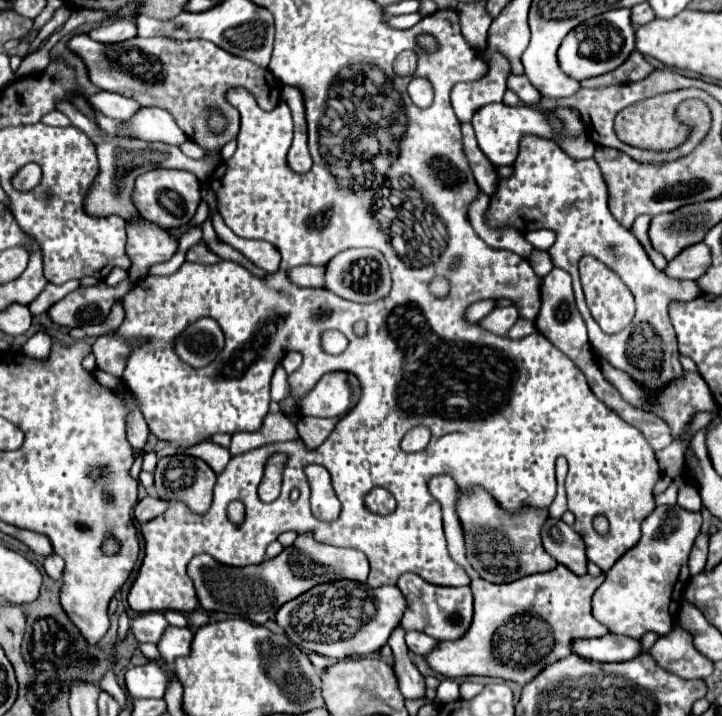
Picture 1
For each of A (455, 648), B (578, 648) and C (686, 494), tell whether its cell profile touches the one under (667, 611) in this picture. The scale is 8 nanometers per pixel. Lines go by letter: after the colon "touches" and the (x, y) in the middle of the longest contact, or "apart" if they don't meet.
A: touches (591, 606)
B: touches (624, 635)
C: touches (686, 509)

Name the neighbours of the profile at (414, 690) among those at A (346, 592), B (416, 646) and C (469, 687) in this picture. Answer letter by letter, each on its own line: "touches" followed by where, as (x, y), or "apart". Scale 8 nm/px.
A: touches (391, 634)
B: touches (405, 642)
C: apart

